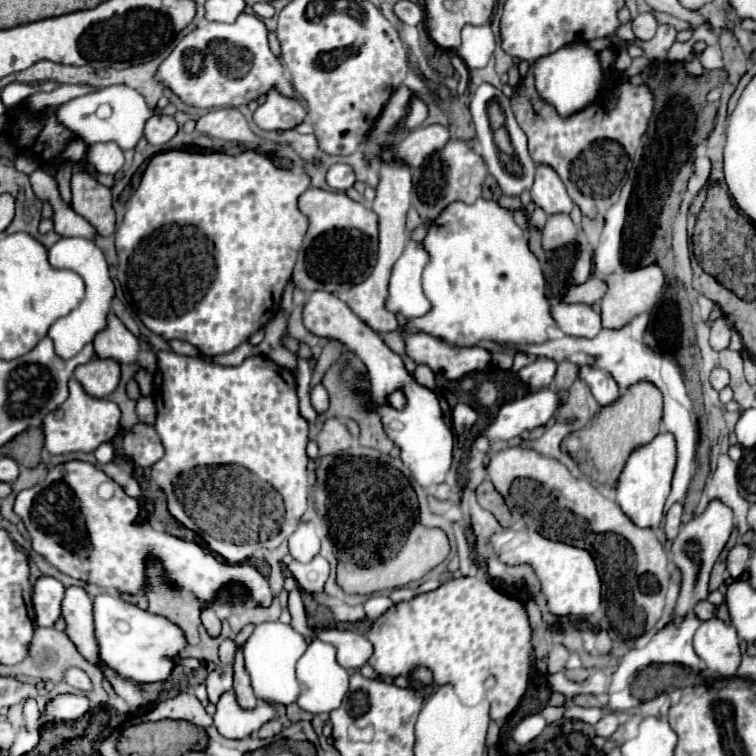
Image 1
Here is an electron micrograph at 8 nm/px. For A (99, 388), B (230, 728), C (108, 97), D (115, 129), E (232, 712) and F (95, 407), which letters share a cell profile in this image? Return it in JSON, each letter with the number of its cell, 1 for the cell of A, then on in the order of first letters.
{"A":1,"B":2,"C":3,"D":3,"E":2,"F":4}

